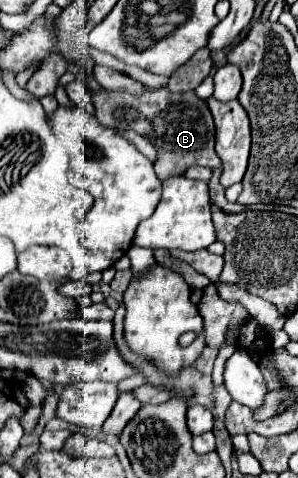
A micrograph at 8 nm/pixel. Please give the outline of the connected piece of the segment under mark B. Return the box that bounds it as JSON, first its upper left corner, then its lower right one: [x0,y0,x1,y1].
[94,87,220,181]

